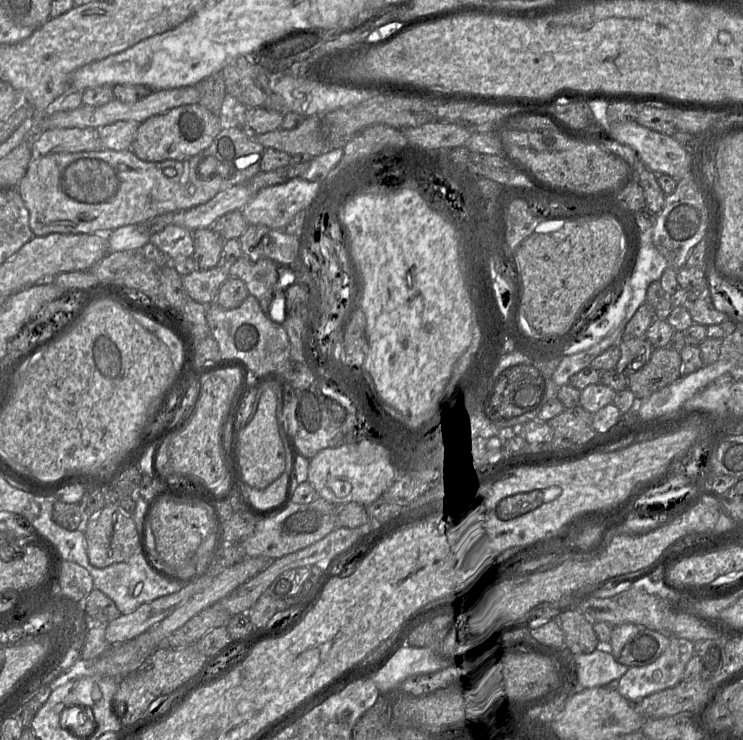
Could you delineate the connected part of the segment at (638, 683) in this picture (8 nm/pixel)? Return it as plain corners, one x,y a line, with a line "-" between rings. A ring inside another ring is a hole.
670,638
662,655
653,663
629,667
618,681
618,692
630,702
678,684
686,664
693,656
693,643
684,638

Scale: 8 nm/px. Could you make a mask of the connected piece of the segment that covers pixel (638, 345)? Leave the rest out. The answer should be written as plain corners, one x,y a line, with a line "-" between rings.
645,338
618,342
620,358
615,366
617,373
629,376
641,369
650,359
654,347

